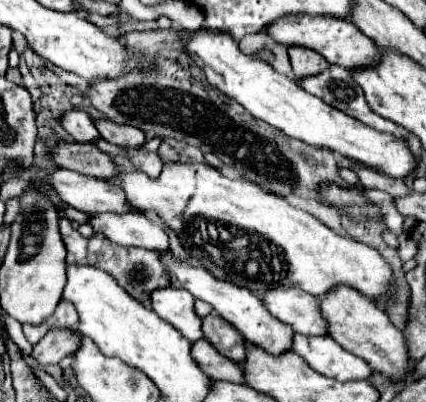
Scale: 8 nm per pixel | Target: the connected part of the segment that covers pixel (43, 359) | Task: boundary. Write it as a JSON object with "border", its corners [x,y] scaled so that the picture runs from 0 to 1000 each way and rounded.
{"border":[[[120,821],[110,826],[73,876],[73,891],[92,905],[138,905],[153,886],[162,886],[171,871],[181,871],[181,836],[167,821]]]}

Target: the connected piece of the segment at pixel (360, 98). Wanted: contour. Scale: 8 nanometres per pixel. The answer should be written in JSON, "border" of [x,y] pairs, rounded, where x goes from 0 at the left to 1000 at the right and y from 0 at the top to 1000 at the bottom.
{"border":[[[777,164],[772,174],[763,174],[763,184],[744,184],[744,194],[711,194],[711,199],[702,199],[702,209],[725,234],[754,244],[772,264],[805,274],[824,294],[833,294],[890,328],[927,333],[941,348],[960,343],[960,328],[946,313],[885,289],[862,264],[852,224],[829,204],[819,174],[810,174],[805,164]]]}

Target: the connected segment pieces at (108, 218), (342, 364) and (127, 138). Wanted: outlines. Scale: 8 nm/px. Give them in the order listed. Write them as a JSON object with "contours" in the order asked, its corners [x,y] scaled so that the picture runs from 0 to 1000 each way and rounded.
{"contours":[[[[317,522],[289,532],[242,527],[242,532],[204,532],[204,537],[209,537],[204,557],[270,607],[326,612],[350,622],[397,617],[392,577],[383,572],[383,562]]],[[[688,831],[688,876],[697,876],[749,930],[796,950],[862,945],[871,935],[871,915],[857,896],[810,876],[772,836]]],[[[246,294],[218,299],[218,308],[232,323],[237,343],[246,343],[256,358],[270,358],[284,368],[303,368],[303,363],[312,368],[312,363],[331,363],[331,353],[340,353],[340,333],[331,323],[322,323],[317,313],[270,308]]]]}

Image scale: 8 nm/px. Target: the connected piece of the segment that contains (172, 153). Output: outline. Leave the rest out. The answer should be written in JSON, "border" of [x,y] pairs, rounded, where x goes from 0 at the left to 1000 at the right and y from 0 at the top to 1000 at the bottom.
{"border":[[[380,353],[373,371],[371,383],[380,393],[385,403],[418,403],[420,383],[415,383],[415,373],[406,368],[406,363],[397,363],[392,353]]]}

